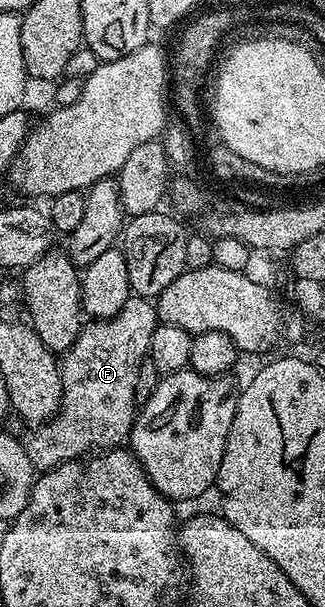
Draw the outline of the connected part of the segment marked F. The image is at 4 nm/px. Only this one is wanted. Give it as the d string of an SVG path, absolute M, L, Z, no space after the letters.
M133 296L121 308L117 316L106 320L91 320L79 331L77 340L61 355L59 375L63 383L63 399L59 411L42 426L36 426L25 438L27 455L32 467L40 471L59 466L62 462L82 460L96 452L113 450L122 447L131 437L131 425L135 423L137 403L135 385L144 358L147 357L149 340L157 325L157 310L148 299Z

